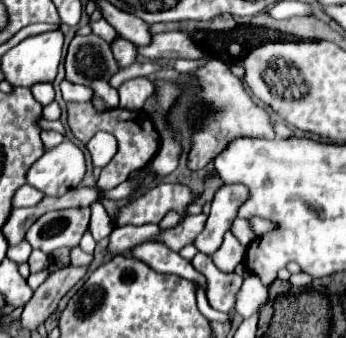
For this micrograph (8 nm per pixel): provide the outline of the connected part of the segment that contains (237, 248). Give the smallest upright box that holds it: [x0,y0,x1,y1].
[213,231,245,273]

